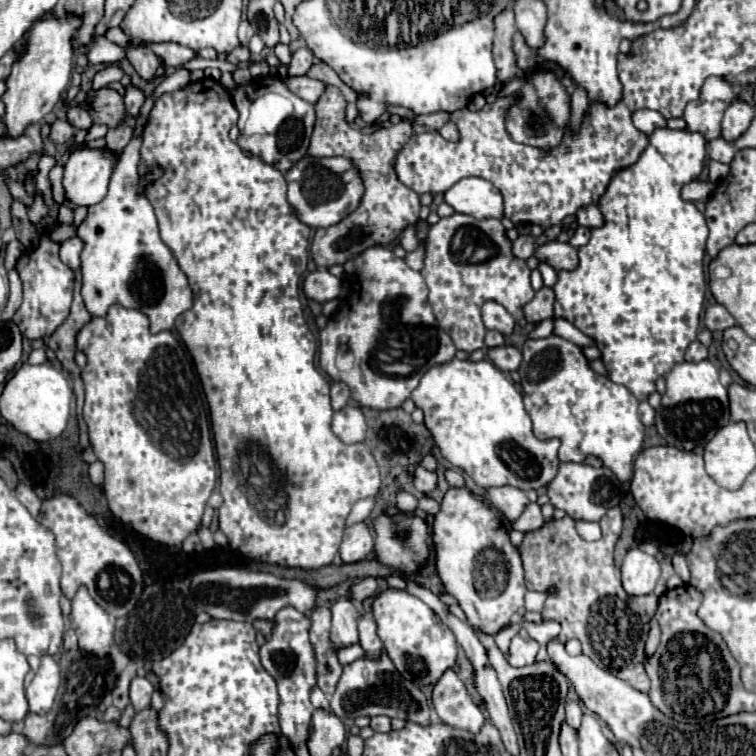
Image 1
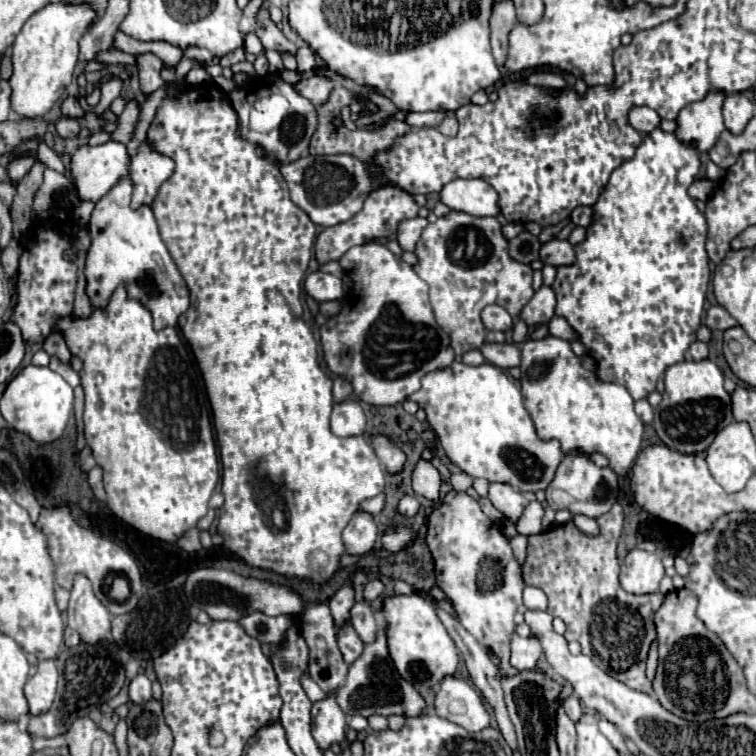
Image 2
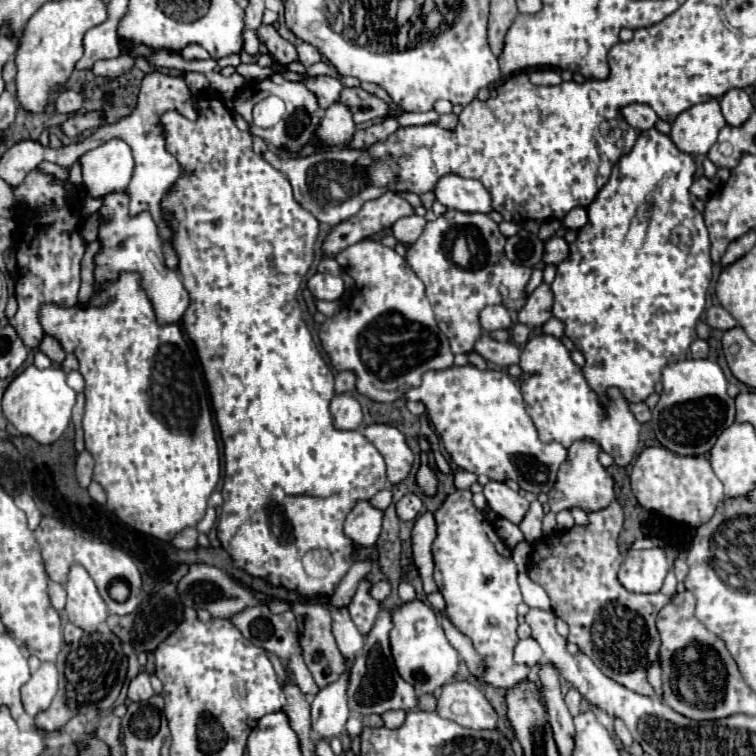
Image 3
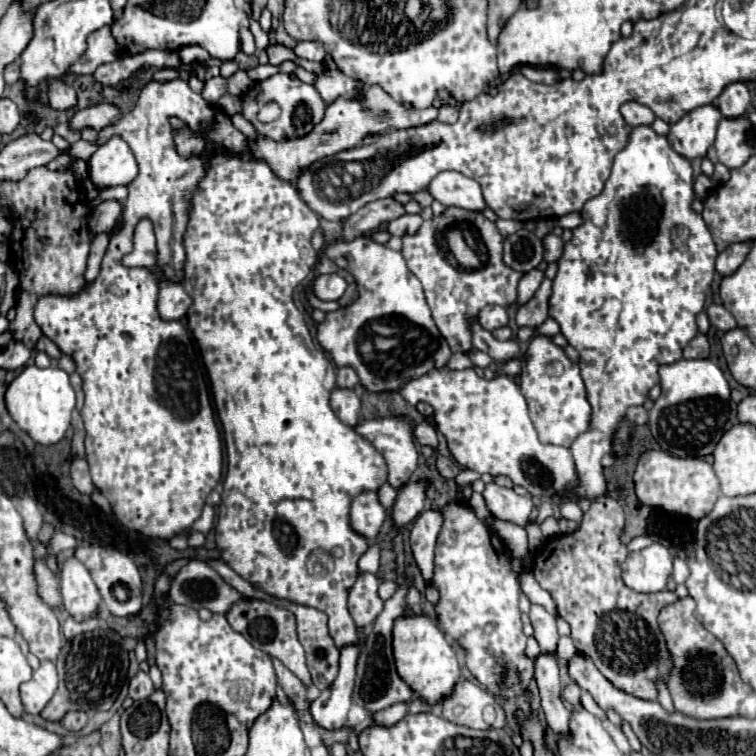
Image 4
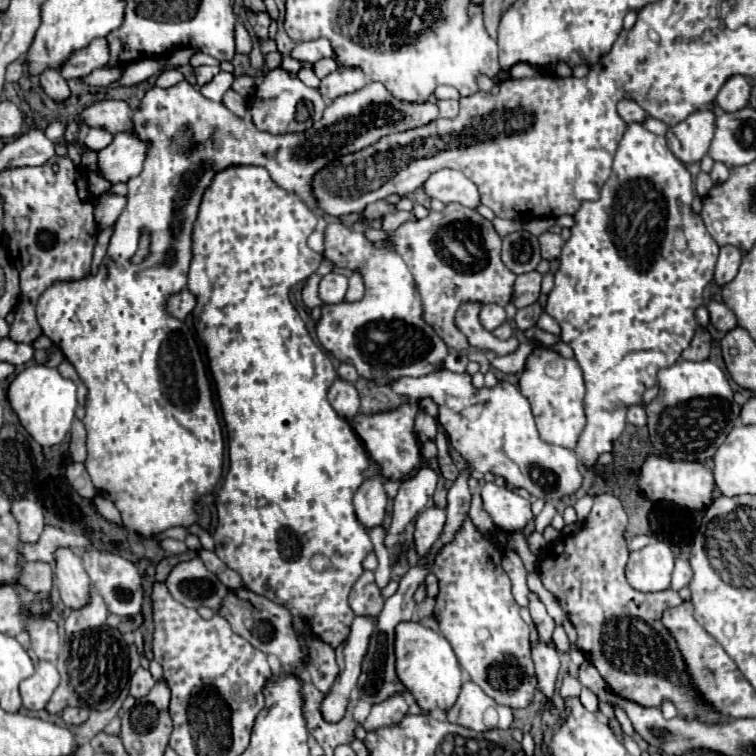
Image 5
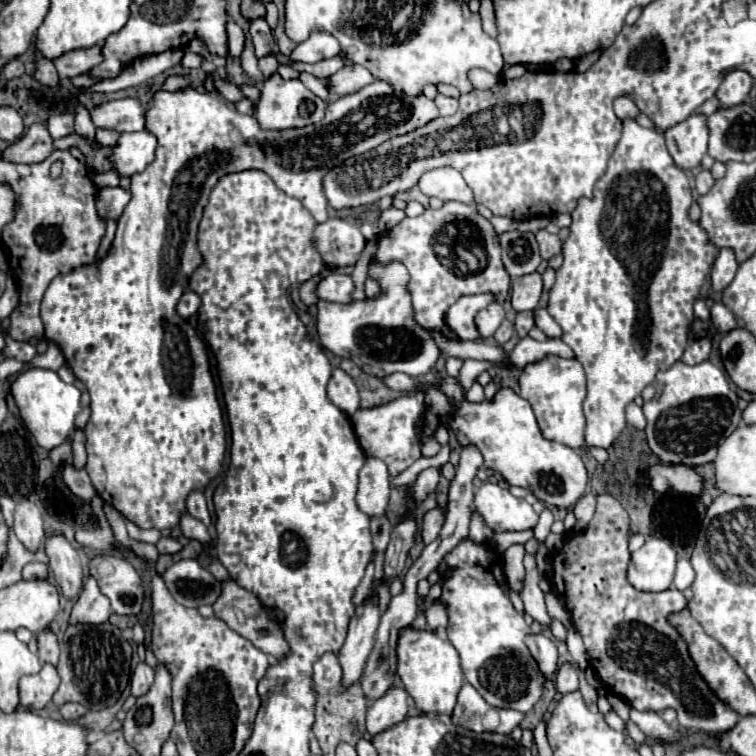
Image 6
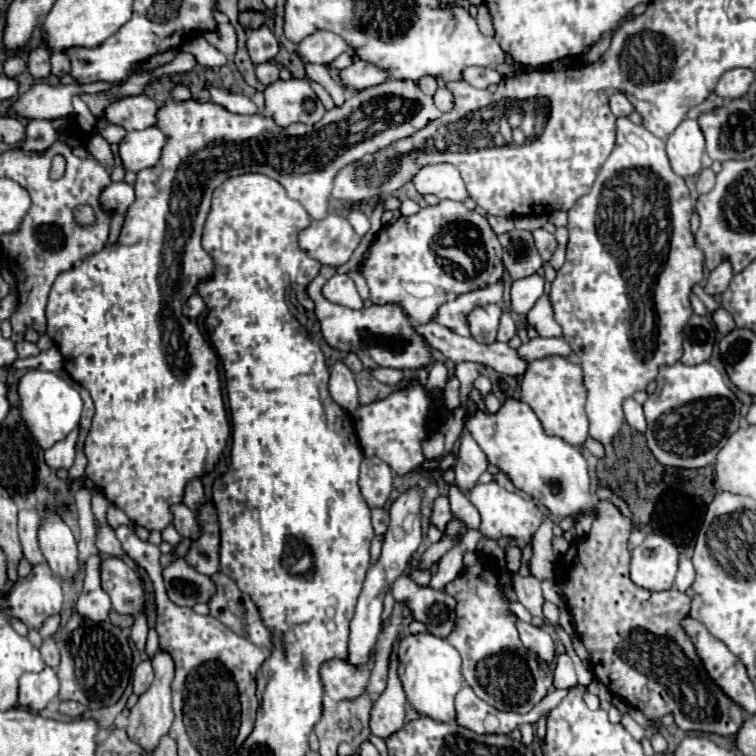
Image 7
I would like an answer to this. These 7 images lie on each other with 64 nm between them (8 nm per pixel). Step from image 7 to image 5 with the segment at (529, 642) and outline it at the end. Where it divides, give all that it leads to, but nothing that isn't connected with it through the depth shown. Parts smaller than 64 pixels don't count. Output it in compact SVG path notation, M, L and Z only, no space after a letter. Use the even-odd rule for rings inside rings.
M538 642L536 646L532 646L532 660L536 664L536 678L538 678L538 688L540 692L548 698L546 708L552 708L552 696L556 692L556 678L558 678L558 668L560 668L560 660L558 660L558 650L554 648L554 644L544 644Z

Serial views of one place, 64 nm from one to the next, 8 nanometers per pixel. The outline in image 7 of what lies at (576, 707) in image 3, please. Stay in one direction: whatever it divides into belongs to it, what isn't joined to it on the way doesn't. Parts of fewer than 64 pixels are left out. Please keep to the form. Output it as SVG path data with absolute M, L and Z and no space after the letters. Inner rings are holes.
M562 654L556 658L556 668L554 668L554 686L556 688L574 688L578 686L576 682L576 672L574 672L574 664L570 660L570 656Z

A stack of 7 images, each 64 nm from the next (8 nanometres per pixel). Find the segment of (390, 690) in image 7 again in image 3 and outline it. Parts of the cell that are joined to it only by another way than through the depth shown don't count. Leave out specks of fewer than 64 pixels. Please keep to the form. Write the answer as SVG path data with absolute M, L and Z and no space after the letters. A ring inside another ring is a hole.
M392 710L392 712L386 712L384 716L382 716L382 720L384 720L384 726L386 728L400 728L402 726L402 722L404 722L404 718L406 718L406 712L404 710Z

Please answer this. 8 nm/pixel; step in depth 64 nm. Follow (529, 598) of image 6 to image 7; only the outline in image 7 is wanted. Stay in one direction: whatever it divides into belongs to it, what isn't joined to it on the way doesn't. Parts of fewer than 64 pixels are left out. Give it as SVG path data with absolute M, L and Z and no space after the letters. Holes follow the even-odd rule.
M512 574L512 586L514 586L518 600L526 606L526 610L532 616L538 616L544 620L544 614L542 614L544 598L542 598L542 590L540 590L540 580L532 574L528 574L528 576Z

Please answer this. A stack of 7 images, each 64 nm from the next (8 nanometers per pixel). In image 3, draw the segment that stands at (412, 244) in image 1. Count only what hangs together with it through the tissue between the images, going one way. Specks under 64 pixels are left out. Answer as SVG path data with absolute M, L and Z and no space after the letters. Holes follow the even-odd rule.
M408 216L408 218L400 218L394 226L392 226L392 234L396 236L398 242L404 244L404 248L408 248L410 244L414 244L414 240L418 240L418 236L422 234L422 228L426 224L426 218L422 216Z

